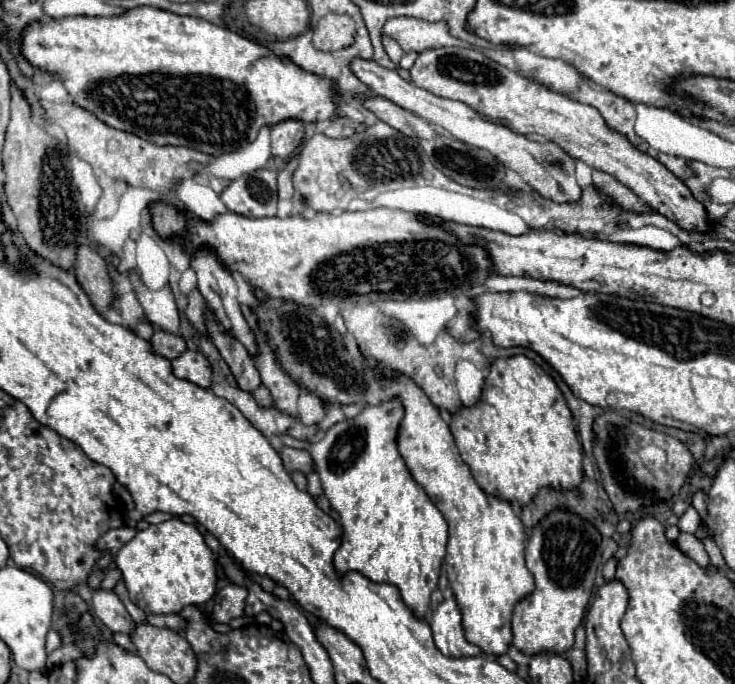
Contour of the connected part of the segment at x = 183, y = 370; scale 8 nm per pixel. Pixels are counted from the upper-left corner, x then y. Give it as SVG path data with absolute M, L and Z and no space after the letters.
M186 349L180 357L172 359L172 371L178 379L186 379L192 381L204 389L210 387L212 381L212 369L208 359L200 353L200 351L190 351Z

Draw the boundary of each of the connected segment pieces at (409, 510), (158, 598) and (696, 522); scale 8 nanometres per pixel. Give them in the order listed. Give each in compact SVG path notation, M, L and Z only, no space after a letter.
M390 399L380 405L366 405L354 419L344 419L332 425L324 437L310 445L310 455L316 463L324 495L330 505L340 513L340 525L344 529L342 545L334 555L338 573L358 571L376 583L392 583L400 589L404 603L416 617L424 617L430 607L430 593L436 589L442 559L446 555L448 525L442 513L434 507L426 491L412 479L404 459L398 451L398 427L404 417L400 399Z
M176 517L138 531L136 537L116 553L116 565L122 571L132 603L146 613L178 613L178 609L186 605L204 605L216 591L216 563L212 551L204 543L204 537L196 525L182 523Z
M690 507L678 521L678 529L684 533L696 533L700 527L700 515L696 513L694 507Z

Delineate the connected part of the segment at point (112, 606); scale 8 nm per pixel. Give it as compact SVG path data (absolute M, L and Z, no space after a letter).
M98 589L92 599L94 613L100 617L100 621L112 631L112 633L130 633L134 629L134 621L128 615L126 607L118 599L114 591Z

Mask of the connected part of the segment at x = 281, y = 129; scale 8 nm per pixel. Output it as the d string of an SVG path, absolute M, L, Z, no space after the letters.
M284 119L272 125L272 155L286 159L302 141L304 123L300 119Z

